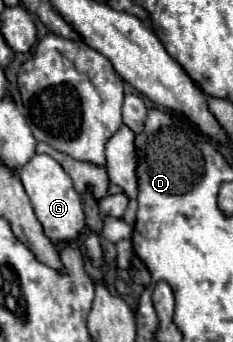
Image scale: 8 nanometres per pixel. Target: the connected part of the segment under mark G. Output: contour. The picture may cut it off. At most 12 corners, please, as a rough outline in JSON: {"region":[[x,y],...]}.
{"region":[[36,153],[20,181],[52,243],[84,227],[80,195],[60,163]]}

